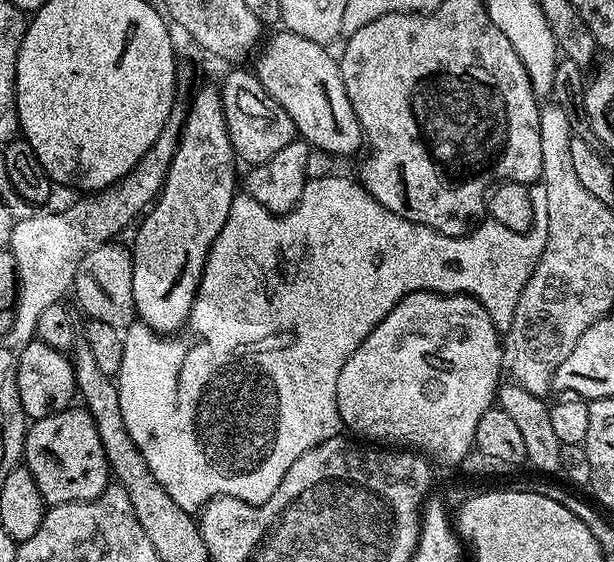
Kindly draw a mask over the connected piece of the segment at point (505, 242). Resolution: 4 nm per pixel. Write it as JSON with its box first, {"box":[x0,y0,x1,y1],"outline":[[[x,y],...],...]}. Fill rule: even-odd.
{"box":[114,176,548,513],"outline":[[[320,176],[317,180],[316,177],[309,179],[308,185],[302,190],[302,198],[296,203],[295,208],[291,208],[289,212],[283,214],[270,211],[266,206],[262,206],[262,202],[255,200],[253,196],[238,194],[232,199],[230,214],[226,218],[226,226],[222,226],[218,238],[214,238],[214,246],[210,246],[210,254],[206,258],[206,266],[204,267],[204,273],[202,274],[200,285],[196,291],[194,306],[190,310],[188,321],[185,322],[183,328],[175,334],[161,334],[154,331],[149,324],[137,322],[129,328],[123,329],[124,345],[122,346],[122,366],[119,372],[115,373],[114,376],[114,383],[118,392],[118,401],[121,402],[122,421],[125,423],[130,438],[133,439],[134,446],[137,447],[138,451],[142,454],[142,458],[145,459],[146,466],[149,467],[150,473],[154,474],[154,478],[165,488],[166,493],[170,494],[170,498],[185,512],[195,513],[197,510],[203,508],[205,504],[209,504],[210,501],[219,496],[238,498],[247,504],[261,504],[262,502],[266,502],[266,498],[270,498],[270,494],[274,494],[274,490],[278,490],[278,482],[282,482],[282,478],[286,478],[286,470],[290,470],[290,466],[294,466],[294,462],[298,458],[302,458],[302,454],[306,454],[306,450],[310,450],[314,446],[326,442],[330,437],[337,435],[342,428],[340,415],[338,414],[338,402],[336,401],[336,395],[338,394],[338,374],[342,374],[342,366],[346,366],[346,358],[350,358],[350,354],[354,354],[354,350],[358,350],[358,346],[362,346],[362,342],[370,334],[370,330],[374,330],[374,326],[378,326],[378,322],[382,322],[382,318],[386,318],[386,314],[390,314],[390,310],[394,310],[394,306],[399,300],[406,298],[406,294],[414,294],[415,292],[467,294],[475,298],[478,302],[482,302],[482,306],[490,314],[490,318],[496,323],[497,328],[506,330],[510,326],[510,322],[514,322],[514,306],[518,306],[518,298],[522,298],[522,290],[526,286],[526,282],[530,278],[534,266],[538,266],[538,258],[542,258],[542,250],[546,246],[548,219],[546,218],[546,190],[543,184],[537,182],[529,187],[528,193],[530,194],[530,202],[532,203],[532,226],[527,232],[506,230],[506,226],[502,226],[501,224],[484,222],[467,236],[447,236],[441,232],[434,231],[432,228],[410,222],[406,218],[402,218],[398,214],[386,210],[386,206],[382,206],[382,202],[375,200],[373,196],[365,190],[363,184],[357,182],[353,177],[352,180],[348,176],[342,177],[341,180],[336,176]]]}

